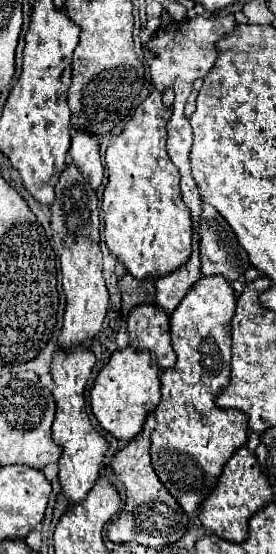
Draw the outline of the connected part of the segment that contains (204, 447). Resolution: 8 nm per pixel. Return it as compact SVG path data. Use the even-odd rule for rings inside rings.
M221 275L201 277L185 299L171 313L171 343L177 353L177 363L161 371L161 403L155 409L155 431L151 433L151 459L153 469L167 491L179 505L195 517L201 501L217 485L227 459L247 441L247 415L237 409L221 409L215 405L217 395L227 387L231 373L231 317L235 313L235 293L231 283Z

